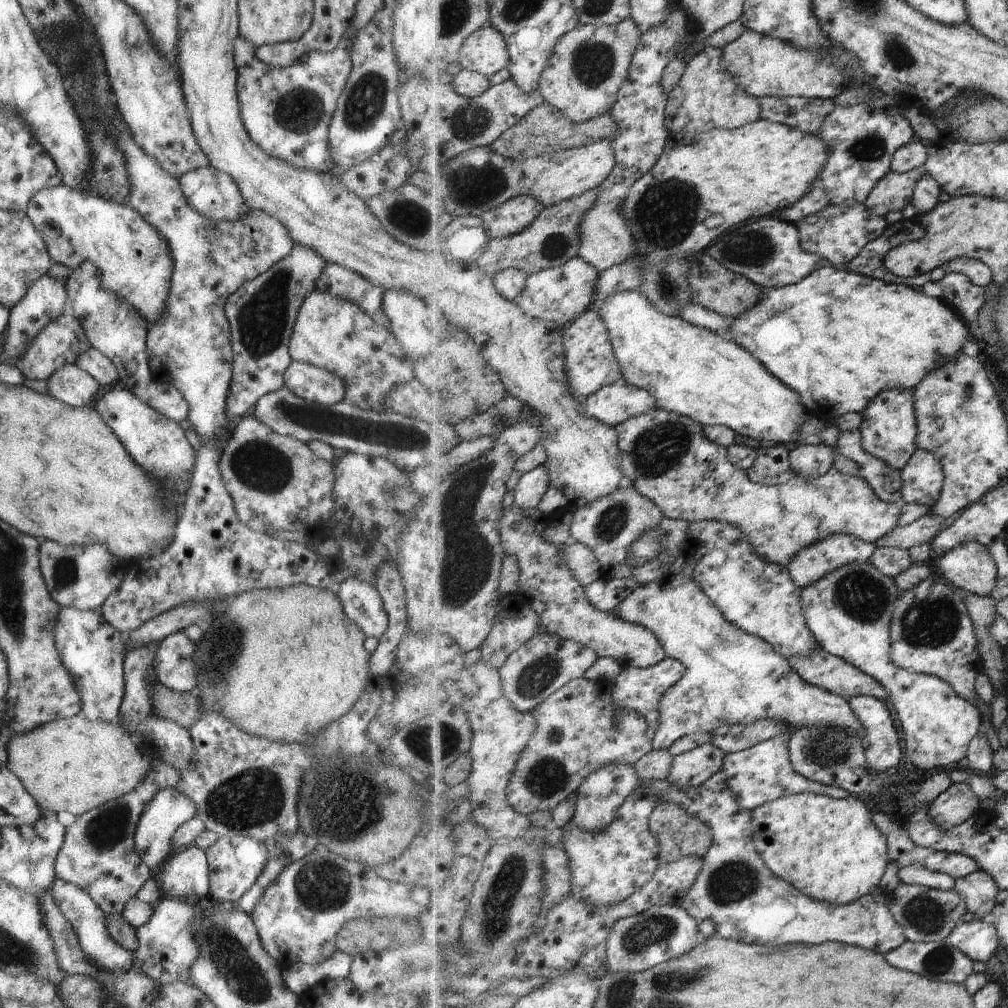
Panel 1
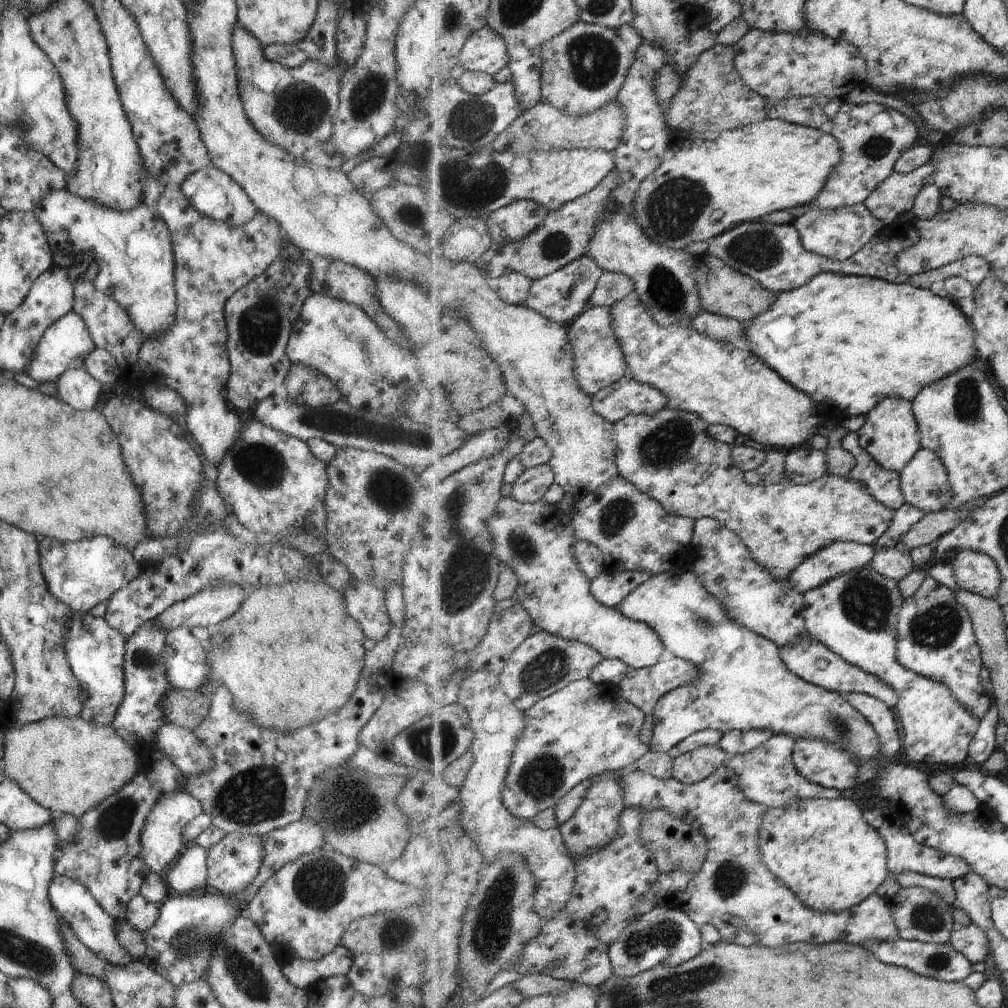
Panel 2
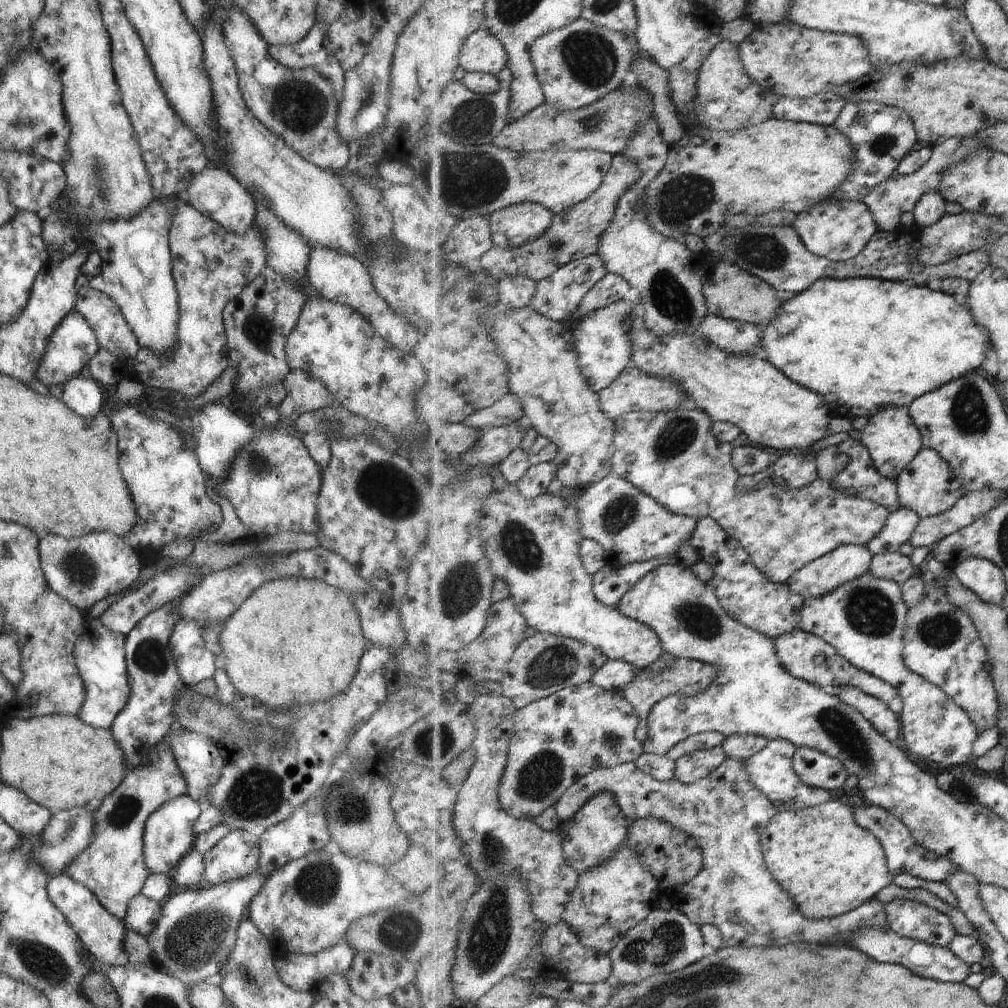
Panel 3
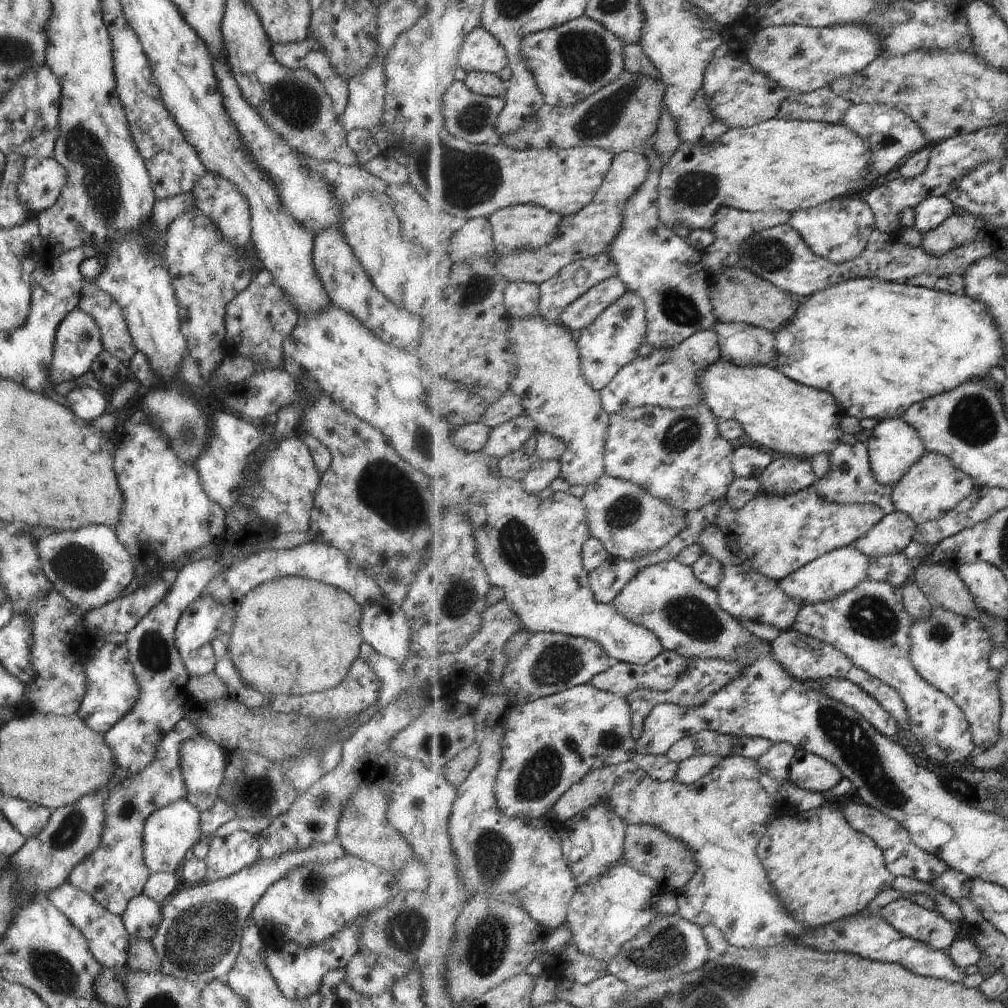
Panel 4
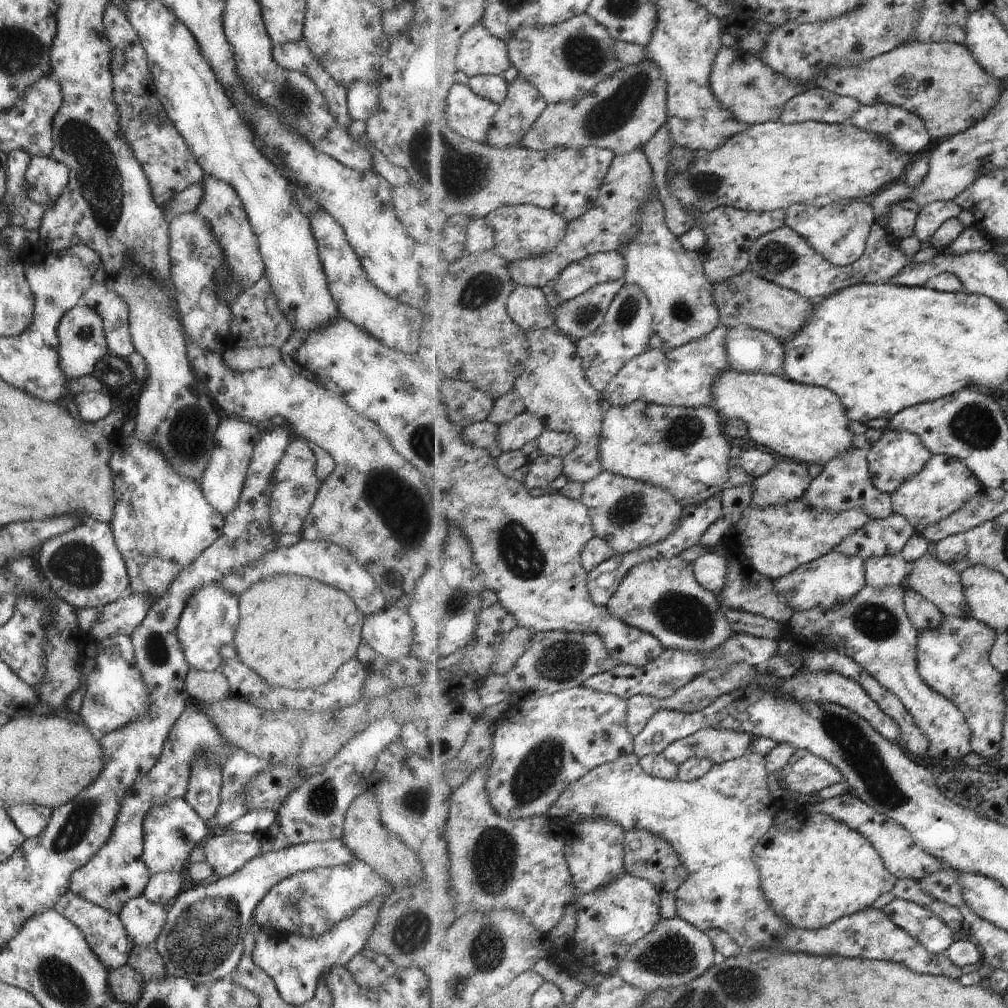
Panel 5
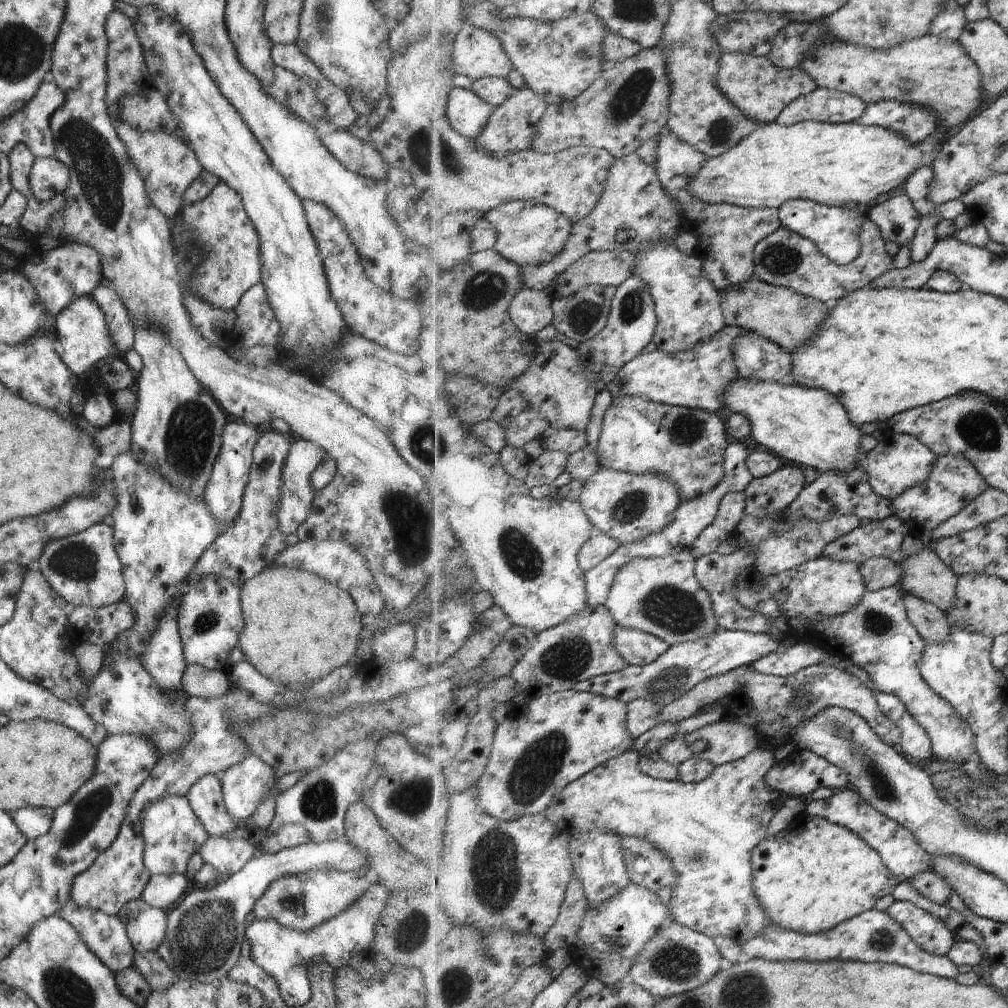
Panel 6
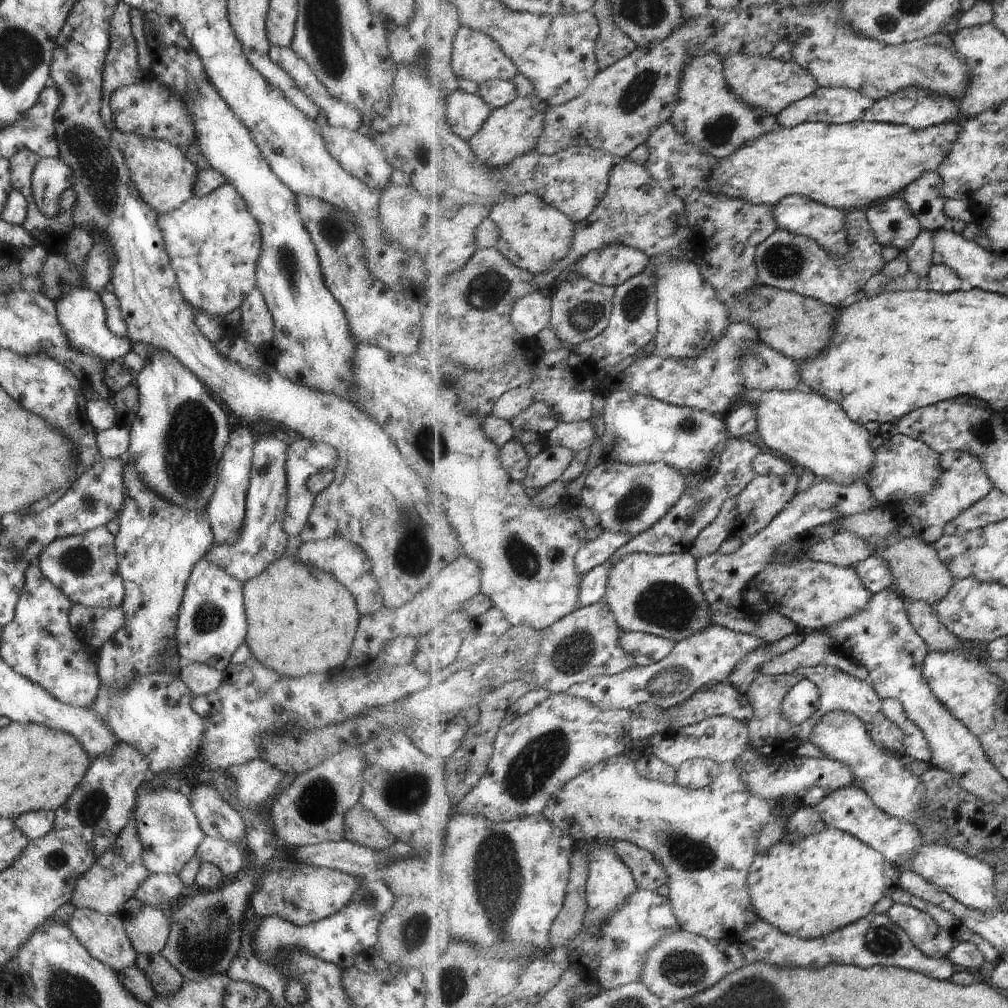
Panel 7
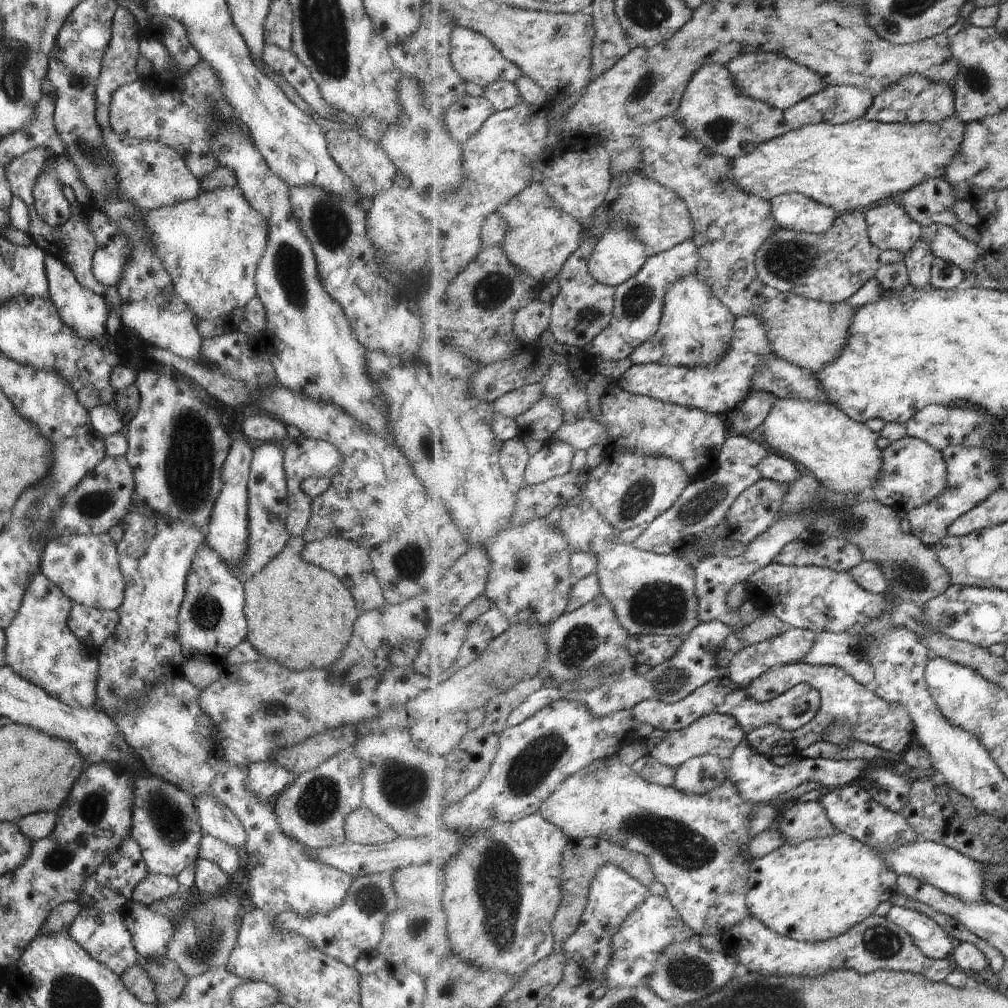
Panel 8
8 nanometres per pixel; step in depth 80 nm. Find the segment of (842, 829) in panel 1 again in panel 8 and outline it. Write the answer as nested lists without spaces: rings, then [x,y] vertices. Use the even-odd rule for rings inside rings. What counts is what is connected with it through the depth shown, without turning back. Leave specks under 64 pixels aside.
[[[837,831],[833,836],[816,838],[796,845],[783,844],[769,854],[754,859],[748,880],[749,910],[769,928],[798,941],[826,941],[849,932],[865,922],[877,907],[897,893],[898,875],[868,844]]]

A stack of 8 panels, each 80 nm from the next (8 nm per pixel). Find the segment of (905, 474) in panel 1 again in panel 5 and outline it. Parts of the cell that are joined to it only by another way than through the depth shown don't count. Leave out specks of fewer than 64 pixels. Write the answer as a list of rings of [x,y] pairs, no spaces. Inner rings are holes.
[[[934,455],[919,475],[905,481],[891,496],[895,513],[907,518],[917,529],[937,524],[963,508],[977,493],[984,490],[982,482],[958,458]]]

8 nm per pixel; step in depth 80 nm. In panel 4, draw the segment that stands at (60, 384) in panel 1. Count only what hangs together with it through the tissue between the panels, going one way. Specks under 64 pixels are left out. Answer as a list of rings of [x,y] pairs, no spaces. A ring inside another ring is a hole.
[[[77,386],[65,396],[69,408],[83,420],[95,420],[103,414],[107,400],[97,390],[86,386]]]

